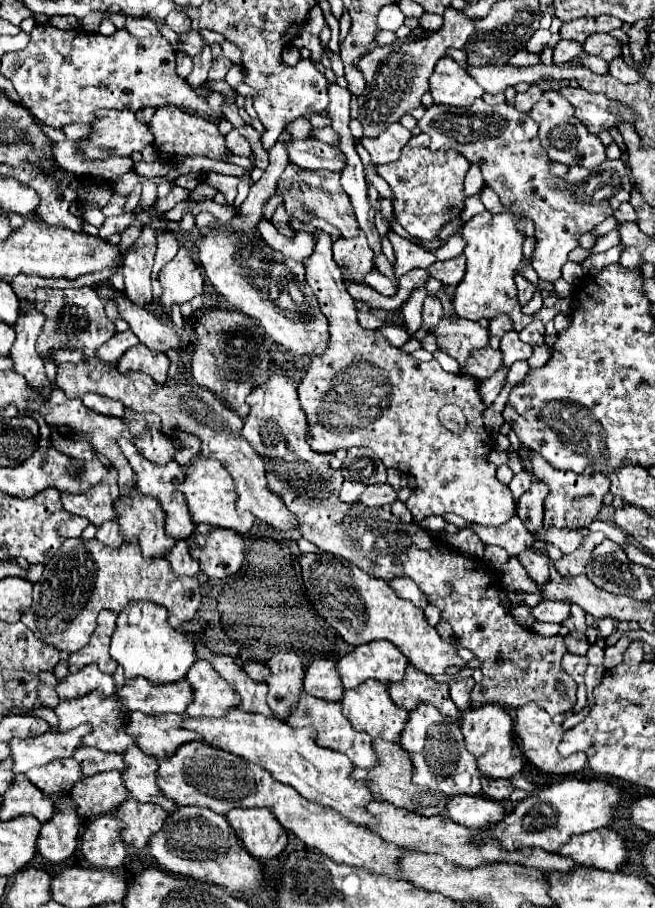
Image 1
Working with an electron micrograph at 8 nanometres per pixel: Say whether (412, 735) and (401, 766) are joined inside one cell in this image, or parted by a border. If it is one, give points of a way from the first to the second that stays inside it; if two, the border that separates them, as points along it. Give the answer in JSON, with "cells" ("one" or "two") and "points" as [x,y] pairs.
{"cells":"two","points":[[398,742],[410,755],[412,770],[414,770],[412,778],[414,784],[440,791],[452,798]]}

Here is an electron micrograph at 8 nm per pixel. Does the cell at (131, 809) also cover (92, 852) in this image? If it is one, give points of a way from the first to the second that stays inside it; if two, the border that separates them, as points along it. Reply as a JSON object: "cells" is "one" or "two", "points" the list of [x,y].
{"cells":"two","points":[[111,814],[113,817],[119,818],[120,822],[124,823],[124,829],[121,833],[121,837],[123,838],[123,841],[126,843],[126,845]]}

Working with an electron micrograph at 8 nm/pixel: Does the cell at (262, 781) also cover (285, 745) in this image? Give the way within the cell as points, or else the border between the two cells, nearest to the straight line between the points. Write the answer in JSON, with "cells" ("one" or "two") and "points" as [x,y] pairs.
{"cells":"two","points":[[218,749],[243,757],[249,763],[260,765],[263,769],[269,771],[277,781],[294,787],[305,799],[315,801]]}

